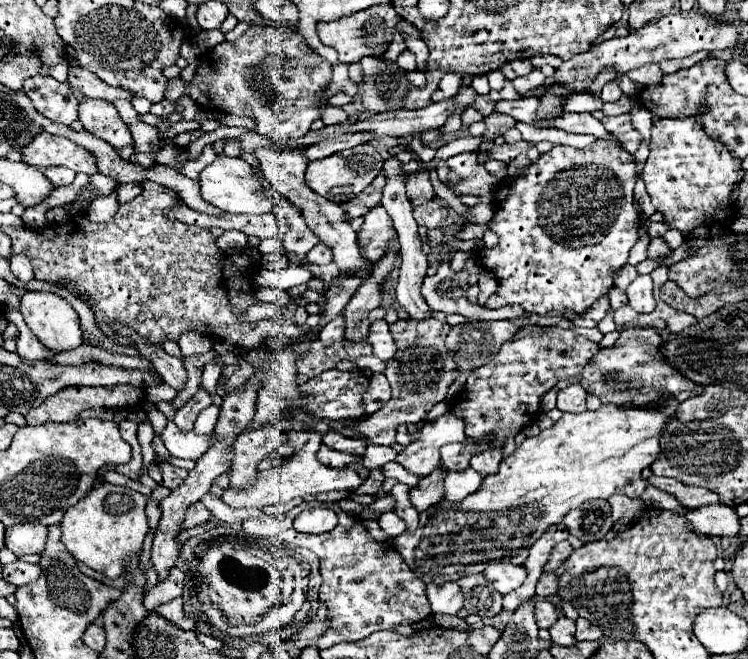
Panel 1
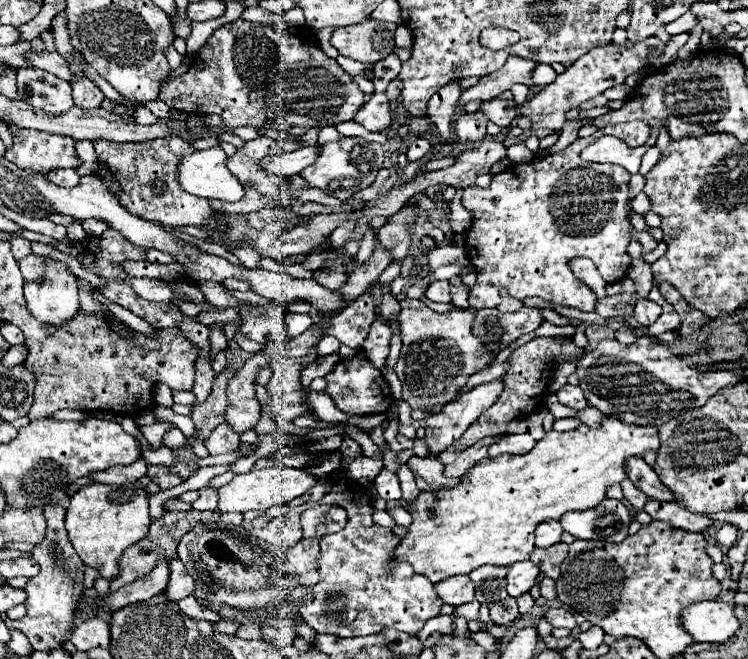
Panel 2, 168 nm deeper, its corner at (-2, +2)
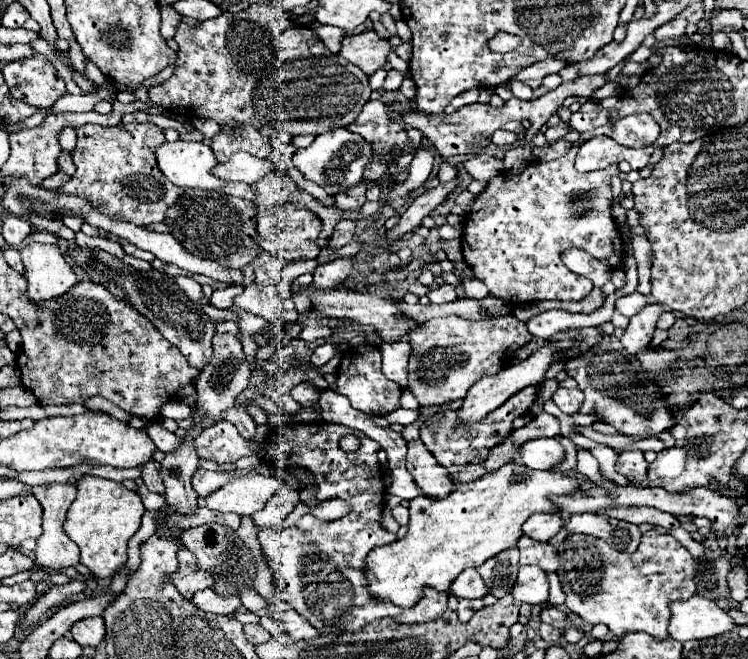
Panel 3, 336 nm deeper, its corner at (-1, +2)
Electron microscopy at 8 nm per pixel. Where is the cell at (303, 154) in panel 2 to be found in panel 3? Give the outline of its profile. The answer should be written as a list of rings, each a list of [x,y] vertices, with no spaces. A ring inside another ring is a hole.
[[[239,151],[231,157],[231,161],[217,163],[211,169],[211,173],[223,181],[243,181],[243,183],[253,185],[273,169],[275,169],[275,165],[269,159],[257,159],[249,153]]]

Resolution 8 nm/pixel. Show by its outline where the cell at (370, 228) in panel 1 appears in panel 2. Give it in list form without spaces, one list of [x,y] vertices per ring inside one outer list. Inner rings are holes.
[[[370,229],[364,233],[364,237],[360,239],[360,249],[358,249],[358,255],[356,255],[356,261],[358,263],[364,263],[370,259],[370,255],[374,253],[374,247],[376,247],[378,239],[376,239],[376,233]]]

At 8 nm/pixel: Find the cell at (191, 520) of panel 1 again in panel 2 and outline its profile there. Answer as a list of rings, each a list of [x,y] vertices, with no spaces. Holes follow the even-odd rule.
[[[206,487],[200,491],[200,497],[192,503],[192,509],[196,511],[216,511],[218,509],[218,493],[212,487]]]

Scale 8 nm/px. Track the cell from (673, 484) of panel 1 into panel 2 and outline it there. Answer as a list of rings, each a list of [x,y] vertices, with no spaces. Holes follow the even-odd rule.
[[[630,457],[628,459],[628,479],[642,489],[648,497],[660,499],[660,501],[674,501],[676,495],[672,489],[668,489],[654,469],[650,469],[642,457]]]

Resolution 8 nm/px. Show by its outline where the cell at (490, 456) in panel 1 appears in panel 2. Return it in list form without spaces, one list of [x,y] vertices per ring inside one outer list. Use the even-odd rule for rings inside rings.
[[[522,433],[522,435],[504,435],[498,443],[492,443],[488,447],[488,459],[496,459],[502,453],[512,453],[512,455],[520,455],[520,453],[528,453],[528,449],[532,449],[536,441],[532,439],[530,433]]]

